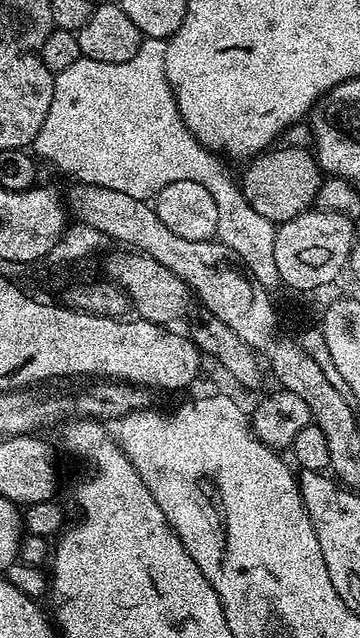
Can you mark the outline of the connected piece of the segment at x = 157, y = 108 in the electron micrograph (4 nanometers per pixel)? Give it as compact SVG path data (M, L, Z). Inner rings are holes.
M145 38L138 53L134 53L130 61L107 63L82 57L74 61L74 65L55 72L54 97L50 97L46 121L42 121L42 129L38 129L36 134L35 154L41 160L44 158L46 162L53 163L58 170L73 175L77 184L114 189L114 193L126 193L145 201L151 200L174 181L198 181L202 189L210 189L214 205L218 205L215 238L238 253L240 259L244 255L268 255L268 271L278 271L278 265L274 265L277 224L254 213L237 180L232 180L231 173L224 168L225 160L217 152L203 147L182 121L176 98L170 89L170 81L166 81L167 48L168 44L163 39Z

